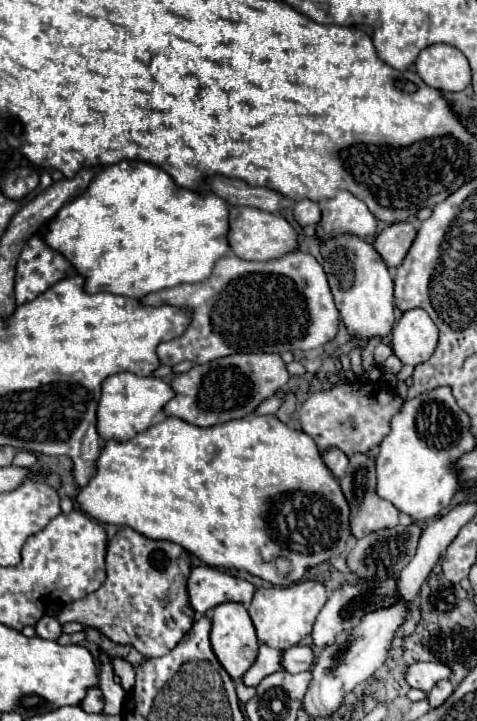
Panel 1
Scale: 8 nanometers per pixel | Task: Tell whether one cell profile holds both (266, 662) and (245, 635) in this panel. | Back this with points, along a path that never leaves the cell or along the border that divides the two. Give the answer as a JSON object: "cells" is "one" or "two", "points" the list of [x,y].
{"cells":"two","points":[[240,682],[242,676],[250,669],[250,666],[252,666],[252,664],[254,664],[254,662],[256,661],[259,652],[259,643]]}

